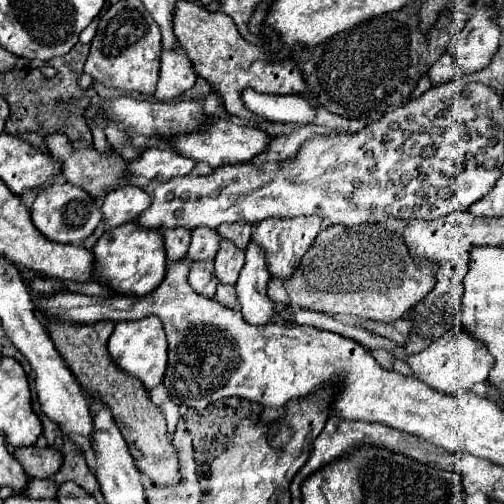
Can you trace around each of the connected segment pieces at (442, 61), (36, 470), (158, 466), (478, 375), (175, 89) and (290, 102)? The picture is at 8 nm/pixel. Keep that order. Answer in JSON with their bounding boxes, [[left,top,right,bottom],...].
[[429,49,457,85],[13,445,61,479],[47,321,181,489],[407,327,495,395],[157,47,195,99],[241,89,317,125]]

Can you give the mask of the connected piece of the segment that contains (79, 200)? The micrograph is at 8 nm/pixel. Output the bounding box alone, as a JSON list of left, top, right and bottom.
[31,183,101,245]

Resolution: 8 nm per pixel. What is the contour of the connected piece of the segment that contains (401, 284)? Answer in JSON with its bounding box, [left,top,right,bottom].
[269,225,435,321]

